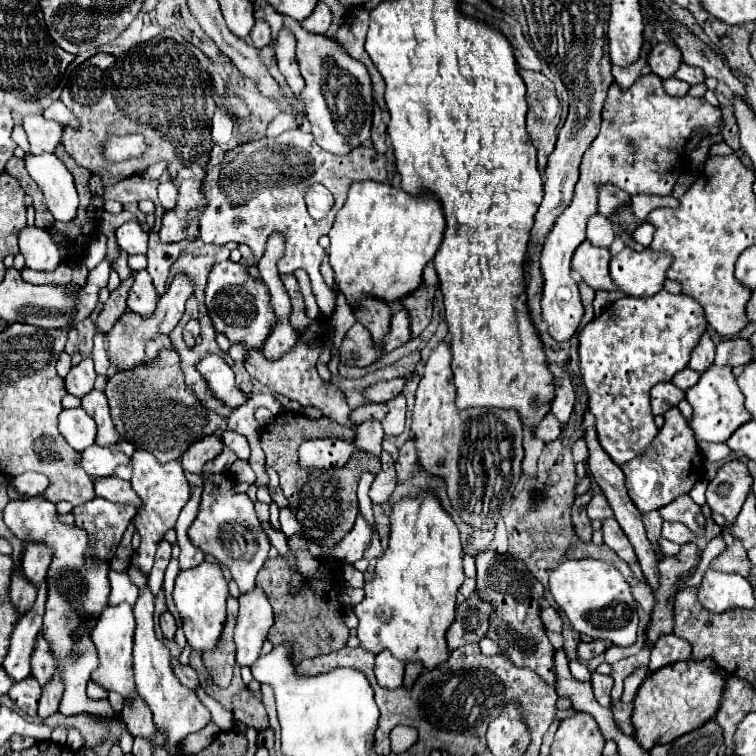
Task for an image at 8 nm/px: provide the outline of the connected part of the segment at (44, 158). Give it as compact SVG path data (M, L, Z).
M55 154L27 156L25 166L37 186L43 190L49 212L59 222L71 222L79 210L79 196L73 186L73 176Z

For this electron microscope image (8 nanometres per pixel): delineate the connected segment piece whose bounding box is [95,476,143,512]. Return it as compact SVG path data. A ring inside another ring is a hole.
M117 476L111 478L97 478L95 480L95 494L99 498L105 498L109 502L119 502L119 504L131 504L137 508L137 512L143 508L143 500L135 494L131 484L127 480L121 480Z

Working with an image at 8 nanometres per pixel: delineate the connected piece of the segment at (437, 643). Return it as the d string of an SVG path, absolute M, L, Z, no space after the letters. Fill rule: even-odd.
M431 490L421 492L417 504L413 504L413 498L405 498L393 504L389 546L385 554L377 558L373 578L363 586L365 592L363 602L359 602L353 608L355 616L359 618L357 626L359 646L371 654L391 650L395 658L403 662L421 662L425 670L431 670L431 666L445 662L449 654L445 632L449 630L449 624L455 620L455 596L463 582L461 560L463 548L459 540L459 530L451 520L451 516L439 504L435 492Z

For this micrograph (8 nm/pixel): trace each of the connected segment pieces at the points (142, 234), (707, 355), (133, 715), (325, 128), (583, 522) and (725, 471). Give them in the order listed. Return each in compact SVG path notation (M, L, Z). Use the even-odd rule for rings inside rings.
M137 220L125 222L117 228L117 242L129 254L145 254L147 252L147 232L141 228Z
M703 332L703 336L699 338L695 350L691 352L691 362L689 366L697 372L705 372L711 364L713 364L713 358L715 358L715 344L713 340L709 338L707 332Z
M137 696L133 704L127 704L125 702L125 708L123 708L123 720L129 728L129 732L133 736L141 736L141 738L153 738L155 734L155 726L153 726L153 720L151 720L151 712L149 708L145 706L145 702L141 702L141 698Z
M283 16L283 24L297 38L297 62L301 68L301 76L305 78L305 88L303 88L303 94L299 94L299 96L303 98L303 102L307 102L307 118L313 126L311 132L315 136L315 142L319 142L319 146L331 154L349 154L351 150L355 150L355 146L361 146L369 138L369 132L371 132L373 98L371 98L371 80L369 80L367 68L361 62L353 60L331 38L303 30L297 20Z
M587 490L585 494L577 496L575 502L573 502L573 526L575 526L577 536L579 536L581 540L585 540L585 542L591 540L591 532L593 532L591 520L589 520L589 516L587 516L587 502L589 502L593 496L595 496L595 492L593 492L593 490Z
M741 460L727 462L707 486L707 506L719 512L727 524L733 524L749 490L753 478Z

